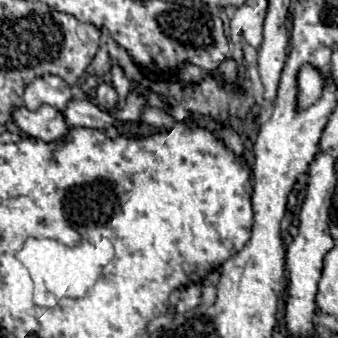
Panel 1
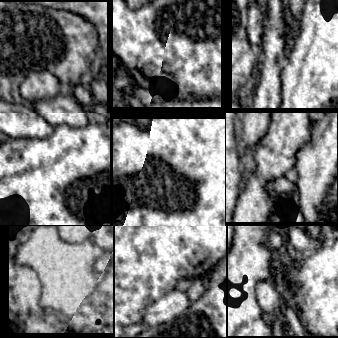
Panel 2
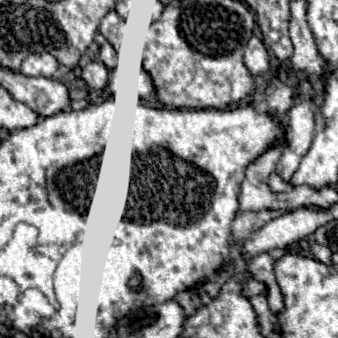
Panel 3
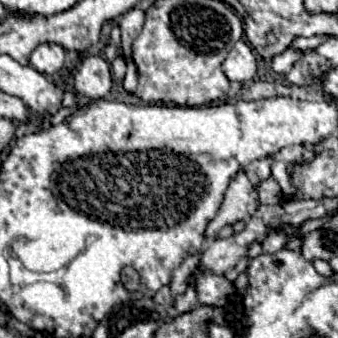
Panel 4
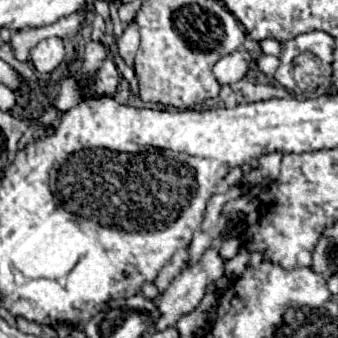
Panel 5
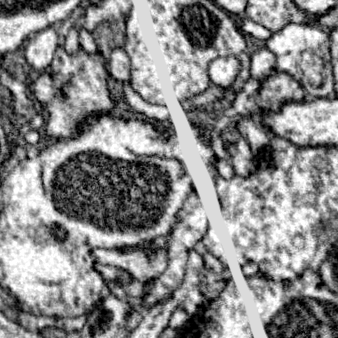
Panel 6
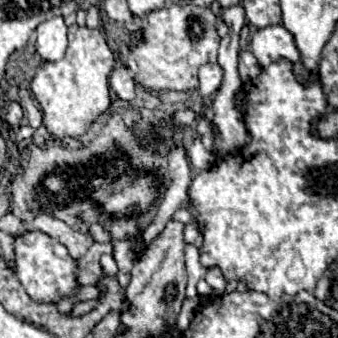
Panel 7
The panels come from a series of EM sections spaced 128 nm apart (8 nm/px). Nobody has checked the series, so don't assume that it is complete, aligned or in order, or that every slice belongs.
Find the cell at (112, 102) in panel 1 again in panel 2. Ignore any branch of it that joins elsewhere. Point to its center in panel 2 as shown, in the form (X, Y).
(101, 93)

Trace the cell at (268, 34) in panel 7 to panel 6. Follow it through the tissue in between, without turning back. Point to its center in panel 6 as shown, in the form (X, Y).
(290, 44)

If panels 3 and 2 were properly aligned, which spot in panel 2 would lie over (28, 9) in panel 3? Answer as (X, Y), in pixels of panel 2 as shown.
(27, 20)

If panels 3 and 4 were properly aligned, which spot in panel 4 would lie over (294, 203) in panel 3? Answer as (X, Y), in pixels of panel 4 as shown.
(280, 201)

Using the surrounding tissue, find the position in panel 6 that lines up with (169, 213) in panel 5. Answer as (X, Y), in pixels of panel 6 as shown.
(161, 217)

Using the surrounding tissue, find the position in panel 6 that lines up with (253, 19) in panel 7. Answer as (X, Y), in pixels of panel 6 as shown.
(257, 17)

